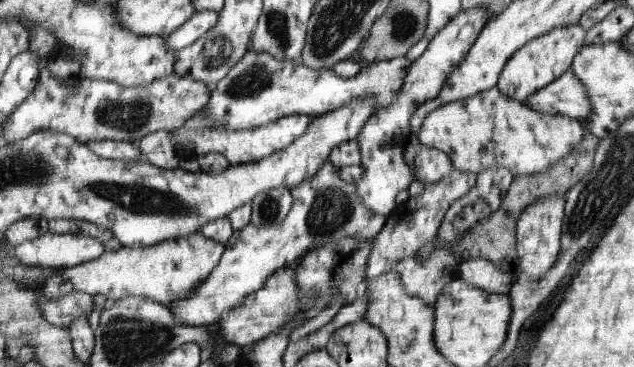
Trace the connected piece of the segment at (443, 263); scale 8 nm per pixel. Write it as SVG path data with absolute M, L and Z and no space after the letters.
M436 248L422 264L418 264L415 257L408 257L399 260L393 270L400 273L400 281L409 295L434 308L438 295L448 283L459 276L459 263L450 250Z

